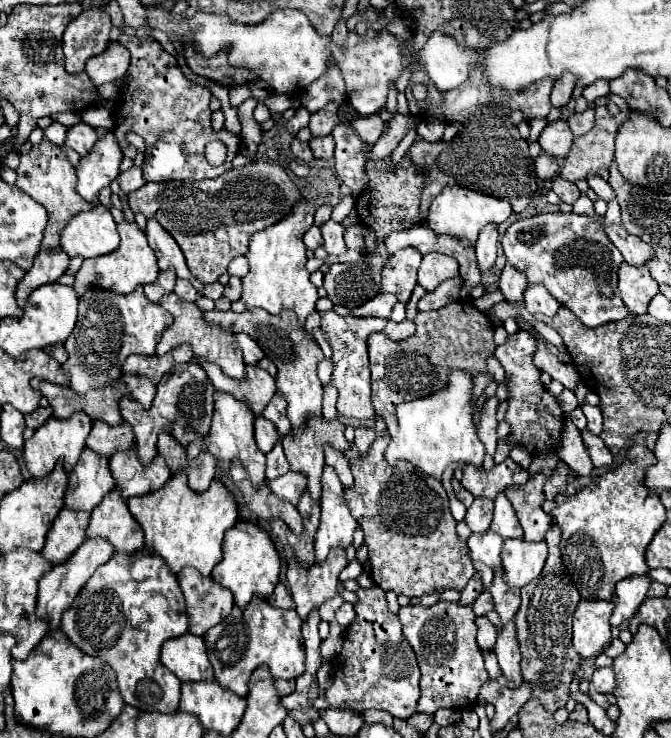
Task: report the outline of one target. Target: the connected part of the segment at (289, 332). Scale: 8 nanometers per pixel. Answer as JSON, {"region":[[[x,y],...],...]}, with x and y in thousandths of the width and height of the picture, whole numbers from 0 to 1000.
{"region":[[[370,419],[361,424],[349,424],[349,421],[310,421],[304,424],[304,432],[310,432],[313,438],[325,438],[328,443],[346,449],[346,451],[367,451],[373,454],[396,478],[399,486],[408,489],[408,495],[414,497],[414,511],[411,511],[411,522],[414,530],[423,533],[426,543],[429,543],[429,568],[435,573],[435,579],[447,579],[453,576],[459,560],[477,562],[480,554],[480,519],[471,508],[471,497],[474,492],[483,486],[480,473],[474,470],[474,465],[465,459],[465,454],[444,440],[441,424],[435,421],[420,421],[414,427],[405,427],[393,419]]]}

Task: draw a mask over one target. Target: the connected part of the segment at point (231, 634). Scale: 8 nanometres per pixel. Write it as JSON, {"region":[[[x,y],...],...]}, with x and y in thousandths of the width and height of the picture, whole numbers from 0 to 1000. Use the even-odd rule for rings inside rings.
{"region":[[[376,809],[367,825],[349,820],[331,847],[316,850],[304,860],[310,890],[316,896],[322,923],[346,934],[352,942],[370,942],[370,920],[387,901],[399,901],[408,920],[441,920],[453,912],[450,836],[438,825],[411,825],[390,809]],[[438,912],[438,915],[435,915]]]}

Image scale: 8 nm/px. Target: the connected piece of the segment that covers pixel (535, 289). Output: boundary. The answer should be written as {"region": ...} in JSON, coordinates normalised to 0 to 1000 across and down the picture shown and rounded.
{"region":[[[793,383],[781,394],[781,411],[793,427],[808,424],[817,430],[826,430],[829,421],[835,419],[835,411],[820,400],[820,394],[811,386]]]}

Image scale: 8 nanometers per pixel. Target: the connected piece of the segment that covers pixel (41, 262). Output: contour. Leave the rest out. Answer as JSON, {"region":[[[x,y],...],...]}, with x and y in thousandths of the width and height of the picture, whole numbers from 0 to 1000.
{"region":[[[92,335],[86,337],[63,337],[45,367],[39,367],[39,373],[30,378],[27,389],[24,389],[24,408],[30,416],[36,416],[42,400],[66,386],[66,383],[80,383],[86,381],[86,375],[101,364],[101,354],[104,348],[92,340]]]}

